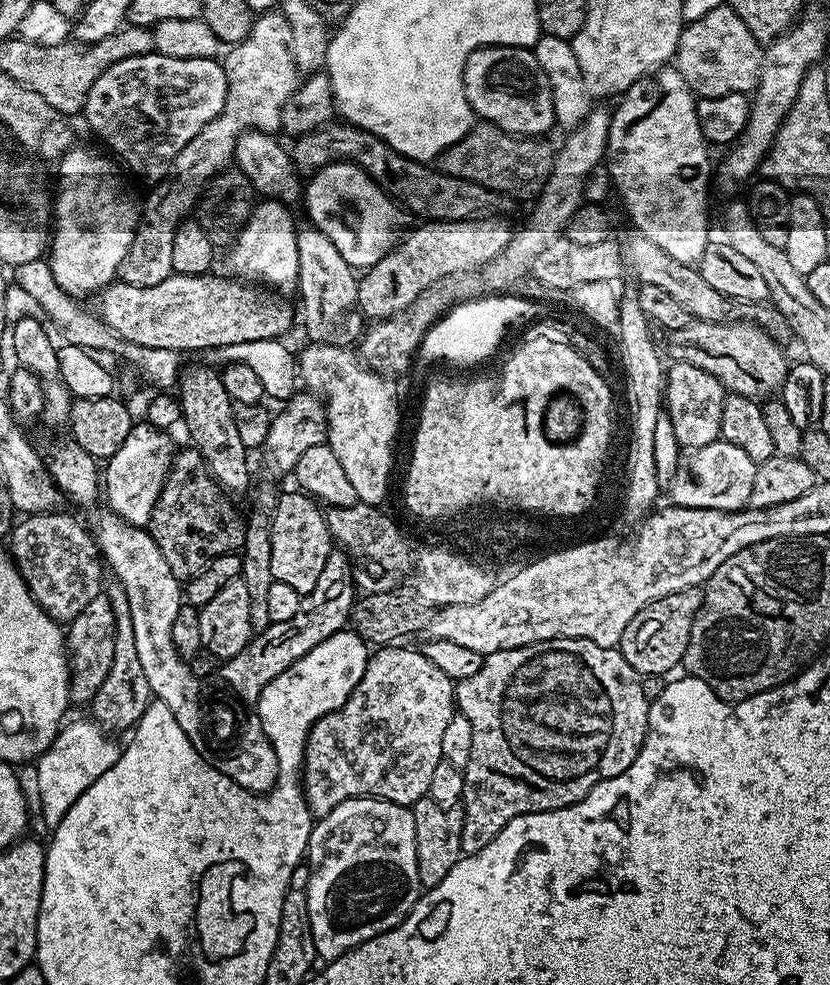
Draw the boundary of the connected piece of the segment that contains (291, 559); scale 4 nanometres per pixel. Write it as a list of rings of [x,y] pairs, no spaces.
[[[293,490],[279,497],[272,512],[270,570],[275,582],[286,582],[301,594],[314,590],[326,558],[334,551],[334,541],[324,517],[325,509],[311,496]]]

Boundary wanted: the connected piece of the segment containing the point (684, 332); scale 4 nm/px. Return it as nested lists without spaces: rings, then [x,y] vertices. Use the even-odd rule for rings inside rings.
[[[705,320],[681,323],[667,333],[669,361],[698,366],[698,370],[706,370],[706,374],[714,374],[714,378],[718,378],[718,382],[722,382],[722,386],[731,395],[745,396],[757,402],[763,401],[765,398],[775,397],[786,378],[790,360],[784,357],[783,350],[776,345],[779,344],[777,337],[769,336],[758,324],[740,323],[715,324]]]

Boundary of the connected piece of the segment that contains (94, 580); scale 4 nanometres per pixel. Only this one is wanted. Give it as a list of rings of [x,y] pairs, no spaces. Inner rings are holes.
[[[53,510],[51,512],[37,512],[23,517],[24,520],[15,525],[10,533],[12,548],[10,555],[16,564],[17,570],[28,584],[30,594],[40,605],[47,616],[52,616],[57,622],[70,622],[90,602],[90,598],[101,595],[102,580],[100,584],[100,568],[102,569],[102,557],[96,546],[93,533],[87,527],[84,528],[68,512]]]

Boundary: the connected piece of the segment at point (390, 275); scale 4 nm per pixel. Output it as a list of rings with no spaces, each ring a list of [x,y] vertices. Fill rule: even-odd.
[[[485,214],[473,216],[470,220],[430,220],[417,223],[417,228],[397,248],[396,245],[389,247],[388,253],[359,277],[356,306],[360,309],[361,316],[372,322],[389,320],[391,316],[405,312],[429,288],[447,281],[444,280],[447,276],[456,276],[459,272],[472,272],[475,268],[483,269],[491,265],[506,250],[514,235],[513,229],[508,229],[507,222],[499,220],[500,218],[496,214]]]

